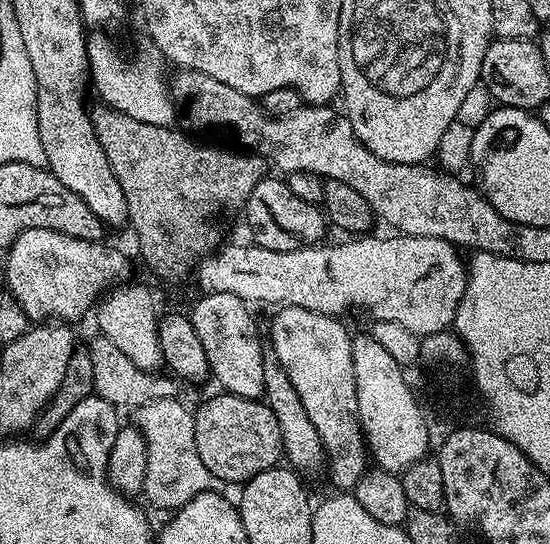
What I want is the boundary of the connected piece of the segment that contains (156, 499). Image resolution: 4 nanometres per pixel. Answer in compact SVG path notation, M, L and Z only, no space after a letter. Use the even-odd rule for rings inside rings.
M174 398L147 402L147 406L132 413L132 423L143 434L147 446L144 499L149 499L157 508L169 508L168 510L181 508L191 502L191 498L214 491L219 484L215 474L203 466L199 450L195 450L193 412L185 409L179 401L180 399Z

